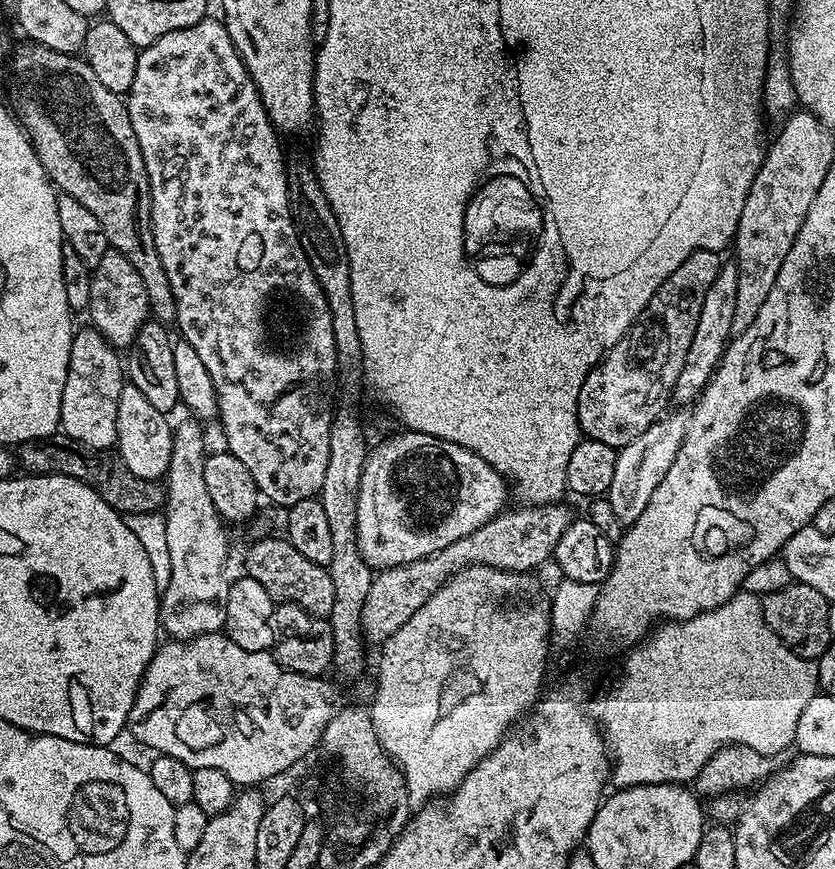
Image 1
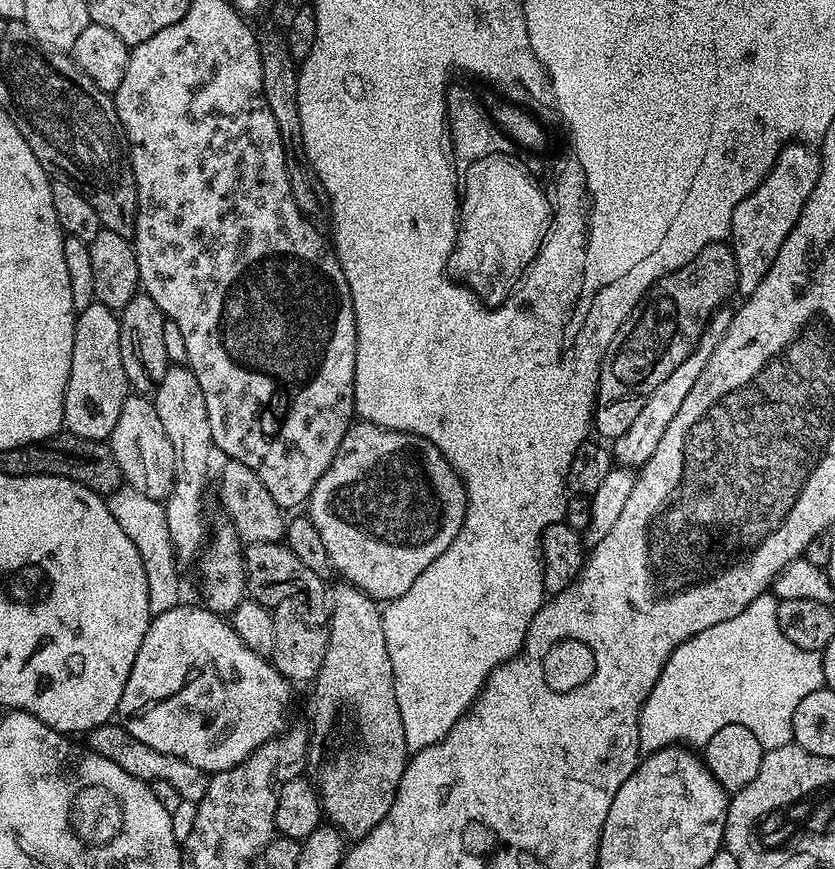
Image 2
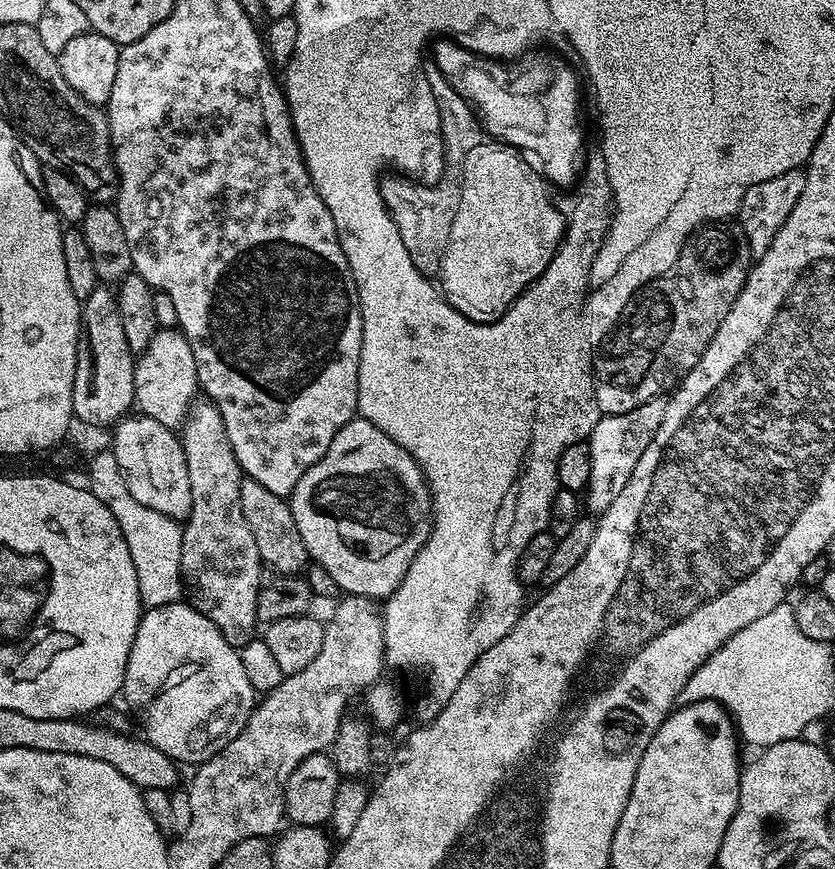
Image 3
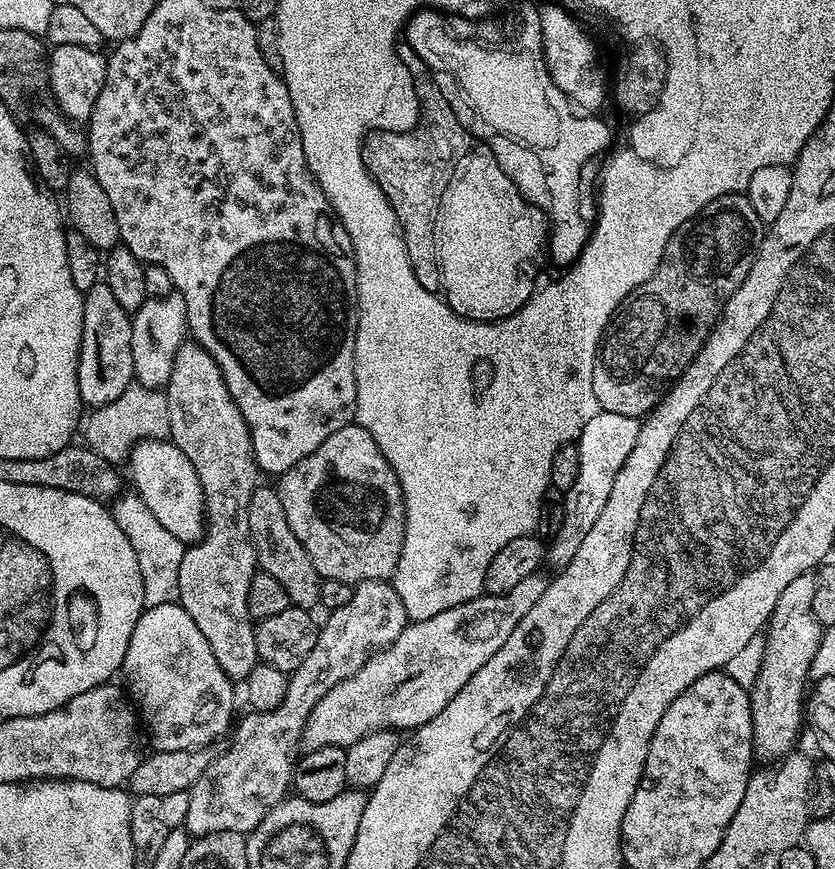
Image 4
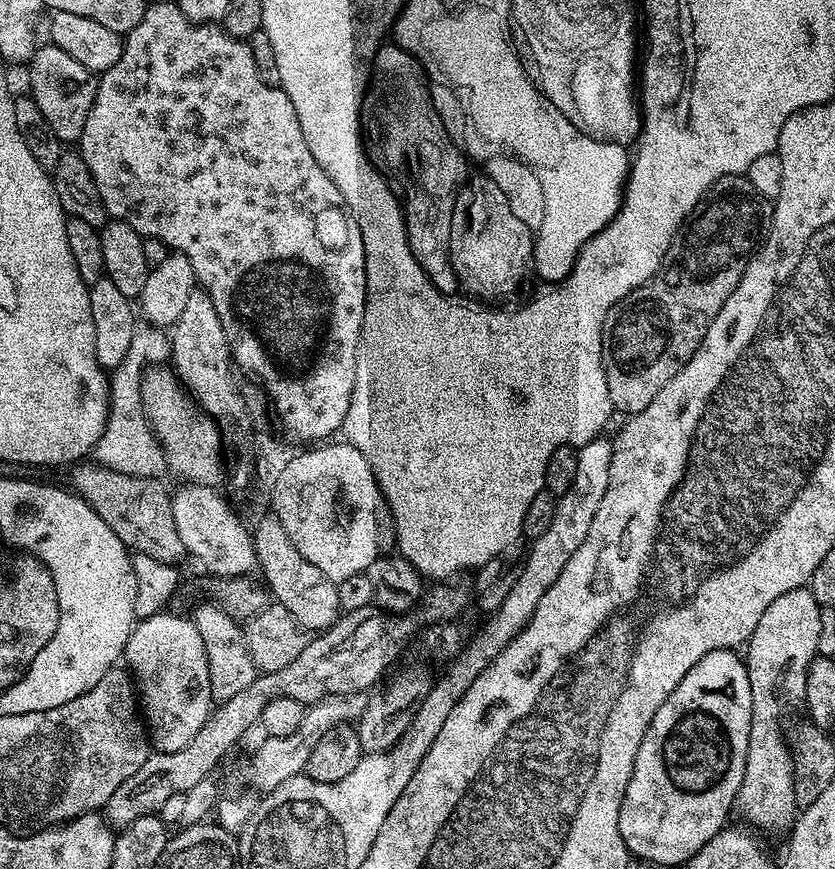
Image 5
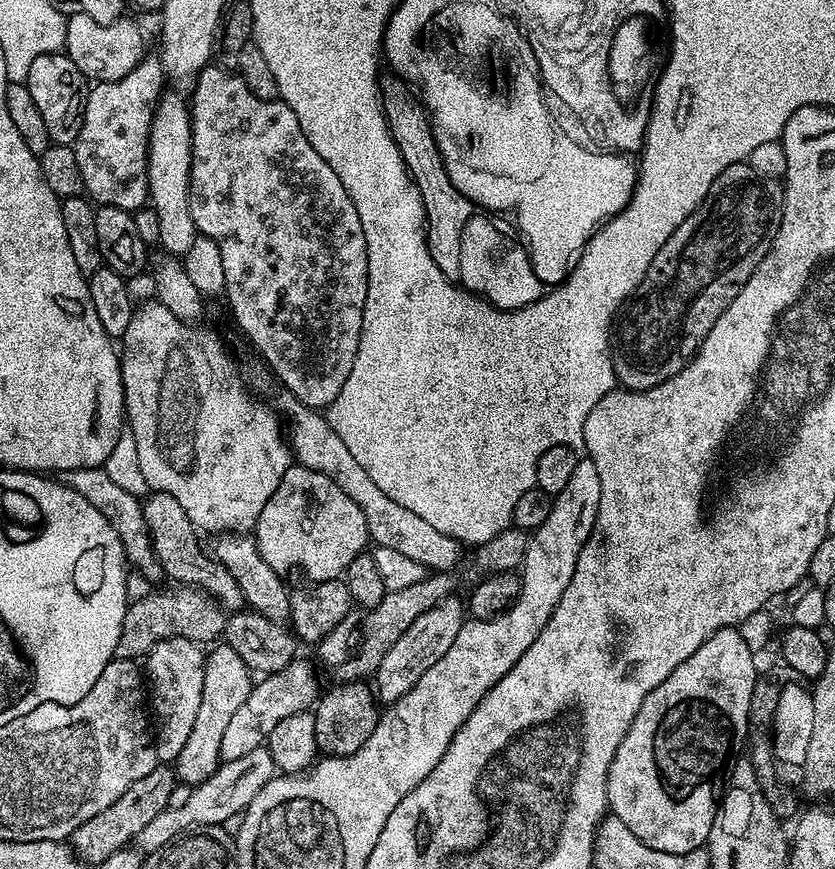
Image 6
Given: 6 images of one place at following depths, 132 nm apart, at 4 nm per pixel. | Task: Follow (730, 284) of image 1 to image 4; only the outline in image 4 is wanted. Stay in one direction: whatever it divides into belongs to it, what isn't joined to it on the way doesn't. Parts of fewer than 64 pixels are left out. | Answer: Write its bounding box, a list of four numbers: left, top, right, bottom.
[546,411,641,570]

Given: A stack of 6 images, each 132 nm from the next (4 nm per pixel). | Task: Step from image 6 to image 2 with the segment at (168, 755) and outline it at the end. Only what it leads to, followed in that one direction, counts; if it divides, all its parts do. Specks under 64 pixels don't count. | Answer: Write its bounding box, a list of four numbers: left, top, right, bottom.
[116,606,294,774]

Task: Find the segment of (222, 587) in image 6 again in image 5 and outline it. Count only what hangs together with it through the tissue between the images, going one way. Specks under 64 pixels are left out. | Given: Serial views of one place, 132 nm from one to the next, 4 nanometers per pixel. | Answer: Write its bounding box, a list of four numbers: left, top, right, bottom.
[67,462,186,565]

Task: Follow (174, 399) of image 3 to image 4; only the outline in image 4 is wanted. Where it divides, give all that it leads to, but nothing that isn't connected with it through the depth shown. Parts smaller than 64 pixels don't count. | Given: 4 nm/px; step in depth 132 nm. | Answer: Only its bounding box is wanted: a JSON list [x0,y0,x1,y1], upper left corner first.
[130,294,188,389]

